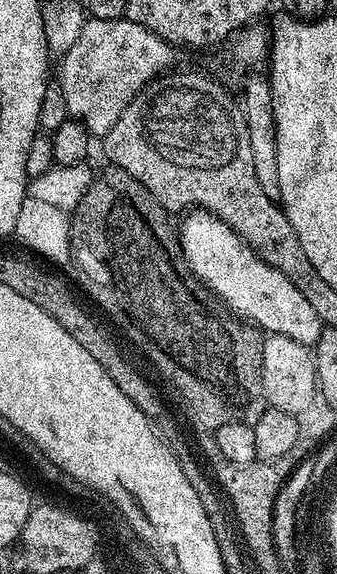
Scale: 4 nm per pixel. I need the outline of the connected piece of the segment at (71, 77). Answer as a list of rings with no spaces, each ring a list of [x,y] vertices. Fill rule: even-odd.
[[[125,16],[113,20],[88,17],[77,42],[62,55],[63,63],[59,66],[57,85],[65,96],[68,115],[96,140],[104,135],[104,130],[117,124],[121,112],[125,112],[127,105],[138,96],[144,86],[172,69],[171,53],[173,47],[170,42],[158,38],[153,32],[149,32],[141,24],[131,22]]]

